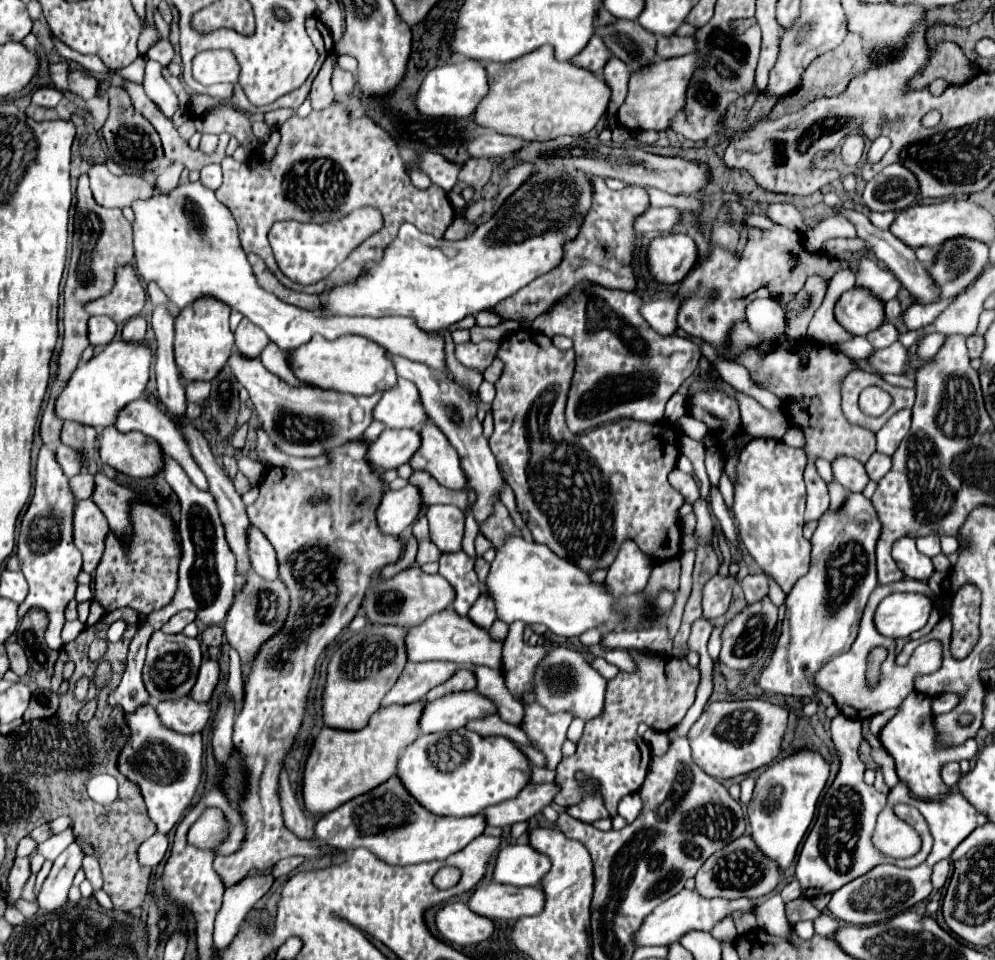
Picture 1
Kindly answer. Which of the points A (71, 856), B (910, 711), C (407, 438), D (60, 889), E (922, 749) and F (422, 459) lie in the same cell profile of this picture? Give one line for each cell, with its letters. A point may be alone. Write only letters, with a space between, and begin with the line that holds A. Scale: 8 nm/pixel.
A D
B E
C
F

